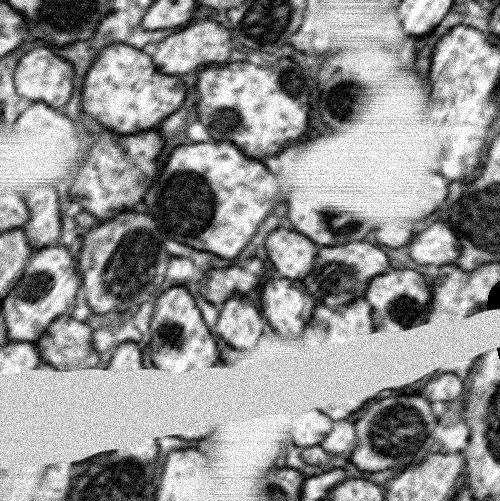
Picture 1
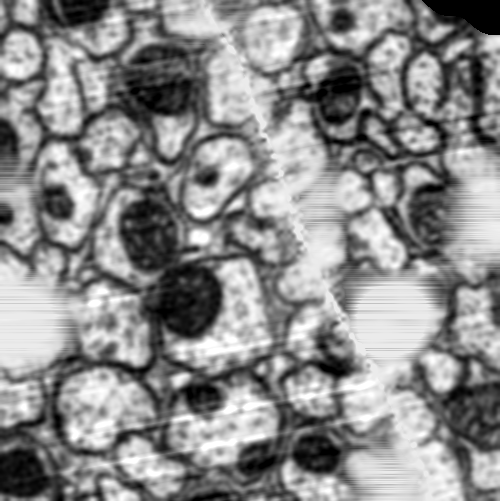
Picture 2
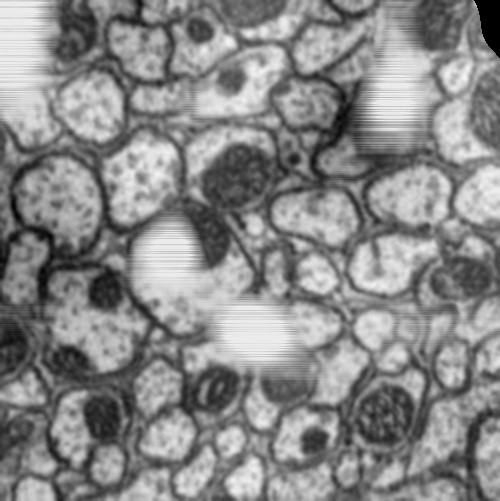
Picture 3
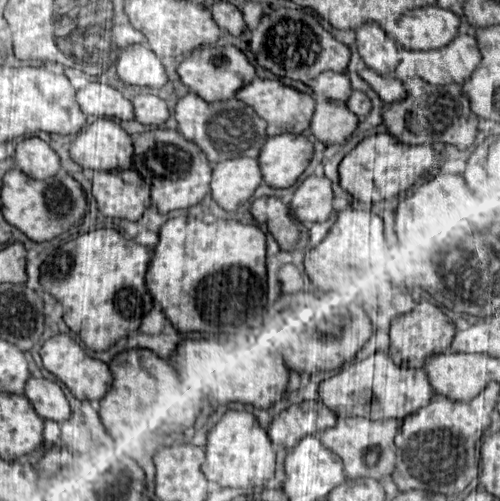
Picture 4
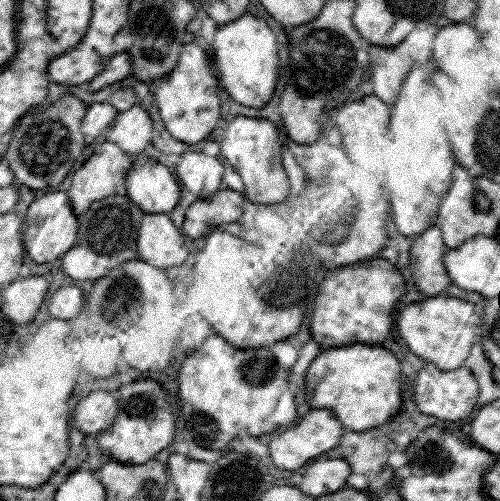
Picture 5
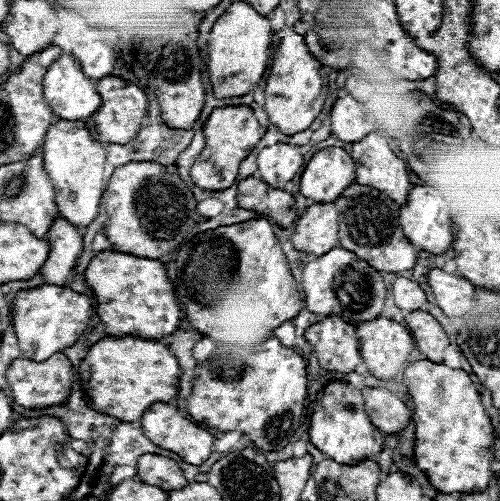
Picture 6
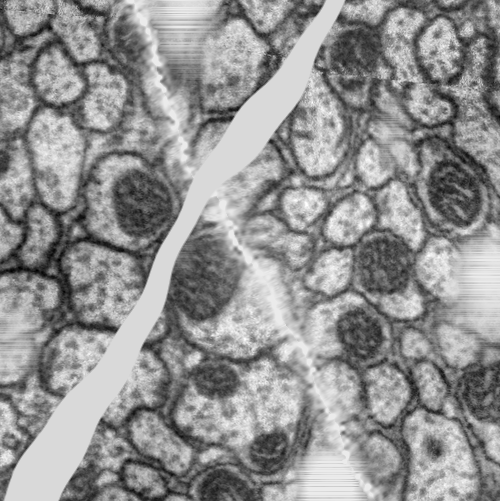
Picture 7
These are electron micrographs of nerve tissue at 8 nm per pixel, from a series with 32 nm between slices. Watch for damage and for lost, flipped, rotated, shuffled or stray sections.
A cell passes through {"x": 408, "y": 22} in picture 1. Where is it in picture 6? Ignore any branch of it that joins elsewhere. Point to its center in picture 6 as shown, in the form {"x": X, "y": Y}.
{"x": 399, "y": 497}

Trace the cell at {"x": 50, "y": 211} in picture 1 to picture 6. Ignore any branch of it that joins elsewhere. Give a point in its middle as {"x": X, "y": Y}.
{"x": 64, "y": 244}

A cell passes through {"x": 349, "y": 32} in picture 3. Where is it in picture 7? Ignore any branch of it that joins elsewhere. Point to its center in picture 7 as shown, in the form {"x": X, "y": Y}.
{"x": 56, "y": 79}

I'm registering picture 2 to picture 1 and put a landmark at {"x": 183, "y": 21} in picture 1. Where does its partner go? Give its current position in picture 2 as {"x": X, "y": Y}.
{"x": 134, "y": 490}

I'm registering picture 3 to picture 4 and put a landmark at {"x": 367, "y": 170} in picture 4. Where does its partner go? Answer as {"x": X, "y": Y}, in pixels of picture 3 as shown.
{"x": 376, "y": 269}

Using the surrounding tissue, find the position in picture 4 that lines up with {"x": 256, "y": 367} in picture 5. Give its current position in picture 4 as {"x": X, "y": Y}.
{"x": 130, "y": 298}

